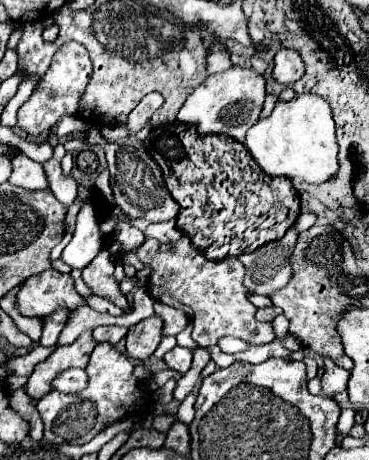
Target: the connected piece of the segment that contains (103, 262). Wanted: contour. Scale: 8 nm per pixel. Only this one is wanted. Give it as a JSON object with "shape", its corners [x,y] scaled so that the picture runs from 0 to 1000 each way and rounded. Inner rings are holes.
{"shape":[[[282,537],[255,563],[249,572],[238,572],[222,589],[222,607],[233,611],[233,620],[255,633],[255,641],[276,641],[304,650],[320,667],[341,672],[347,667],[347,650],[325,637],[320,615],[309,607],[309,572],[304,572],[304,554],[293,546],[293,537]]]}

